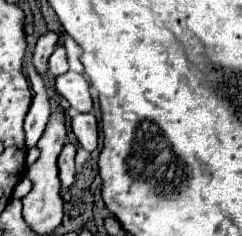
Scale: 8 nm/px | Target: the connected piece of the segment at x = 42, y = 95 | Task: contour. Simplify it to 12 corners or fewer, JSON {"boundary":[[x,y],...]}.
{"boundary":[[27,60],[33,104],[25,118],[25,144],[31,148],[43,136],[51,102],[45,78]]}

